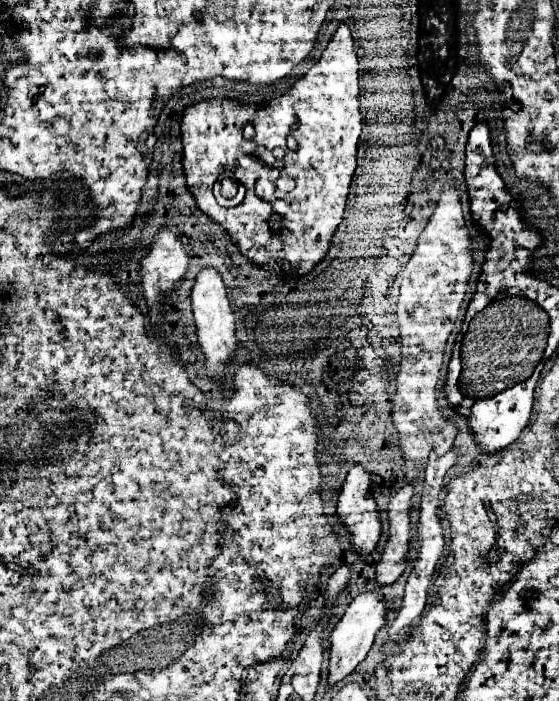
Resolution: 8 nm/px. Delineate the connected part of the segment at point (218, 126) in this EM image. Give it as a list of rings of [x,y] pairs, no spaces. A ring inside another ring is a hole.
[[[340,24],[320,60],[286,94],[260,108],[230,98],[200,100],[184,108],[180,124],[184,172],[198,208],[230,234],[244,256],[270,272],[294,276],[310,272],[324,258],[330,238],[342,222],[362,130],[358,72],[351,32]],[[246,122],[254,126],[250,140],[244,138]],[[286,136],[296,138],[298,150],[288,148]],[[274,150],[282,150],[284,156],[278,158]],[[220,172],[232,172],[244,184],[246,196],[240,206],[218,206],[212,184]],[[270,218],[278,218],[280,230],[270,228]]]

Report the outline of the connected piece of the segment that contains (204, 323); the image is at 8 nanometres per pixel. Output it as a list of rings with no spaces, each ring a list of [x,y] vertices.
[[[206,266],[196,274],[194,288],[192,288],[192,310],[194,310],[194,320],[198,328],[198,342],[202,352],[206,354],[206,364],[208,364],[208,376],[210,378],[222,378],[224,364],[230,360],[232,352],[236,350],[236,338],[234,338],[234,316],[230,308],[230,300],[226,294],[226,286],[222,282],[222,276],[216,268]]]

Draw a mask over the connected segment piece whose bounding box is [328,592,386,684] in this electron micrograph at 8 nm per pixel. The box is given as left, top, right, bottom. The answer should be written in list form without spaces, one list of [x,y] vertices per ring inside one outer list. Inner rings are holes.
[[[374,592],[358,594],[350,602],[346,614],[342,616],[342,620],[336,624],[336,628],[330,634],[330,676],[328,676],[330,684],[340,682],[366,658],[374,642],[374,636],[384,626],[384,622],[386,622],[386,600],[378,598]]]

